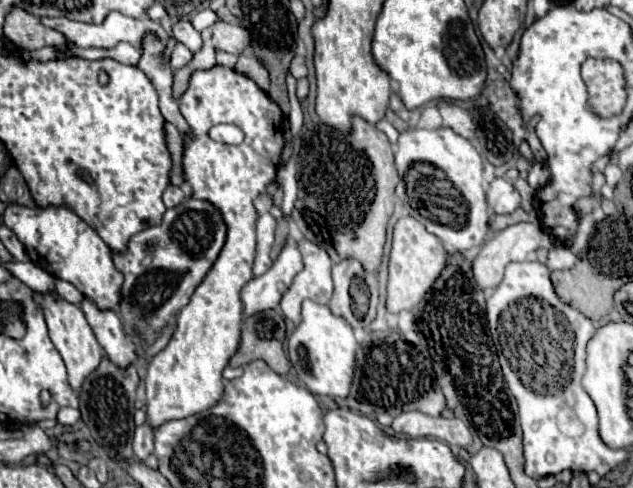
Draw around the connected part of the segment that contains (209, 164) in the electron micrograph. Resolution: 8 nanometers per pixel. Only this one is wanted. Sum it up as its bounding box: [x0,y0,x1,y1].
[144,66,284,430]

